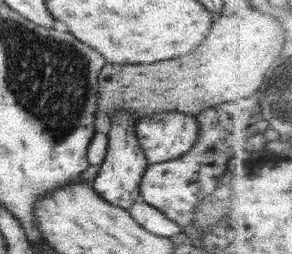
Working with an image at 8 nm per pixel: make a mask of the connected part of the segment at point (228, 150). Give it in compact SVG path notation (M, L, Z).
M258 96L246 100L238 99L237 101L223 102L200 112L200 116L198 116L198 136L192 149L178 158L166 162L149 163L146 167L140 181L141 201L149 206L154 206L183 229L185 225L193 224L194 208L204 197L212 193L216 187L227 179L228 161L237 159L242 165L246 165L253 155L252 149L257 142L274 135L275 129L272 123L266 120L265 112Z

